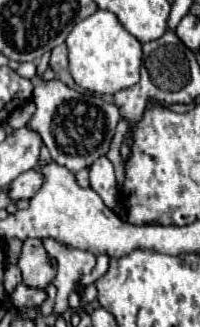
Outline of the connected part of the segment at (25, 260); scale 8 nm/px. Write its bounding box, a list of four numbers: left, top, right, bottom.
[19,239,57,287]

